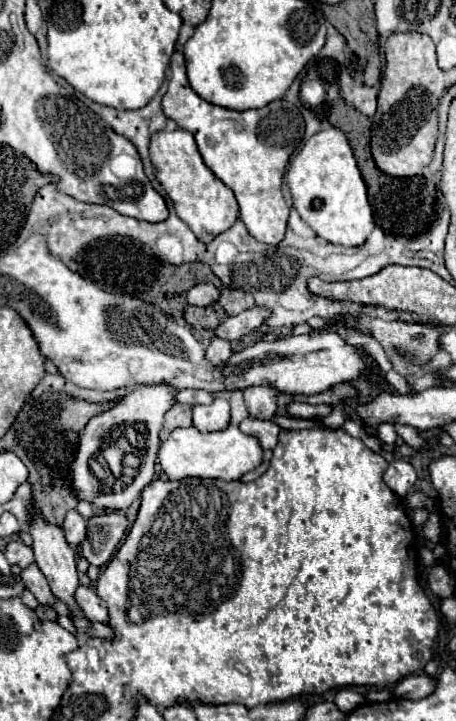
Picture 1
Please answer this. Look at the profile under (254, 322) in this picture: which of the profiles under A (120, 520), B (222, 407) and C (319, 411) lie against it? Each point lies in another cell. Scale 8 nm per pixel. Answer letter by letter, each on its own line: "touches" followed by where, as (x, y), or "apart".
A: apart
B: apart
C: apart

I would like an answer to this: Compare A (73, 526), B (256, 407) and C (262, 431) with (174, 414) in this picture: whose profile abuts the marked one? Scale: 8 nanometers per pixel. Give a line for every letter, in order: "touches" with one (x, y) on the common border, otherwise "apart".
A: apart
B: apart
C: apart

